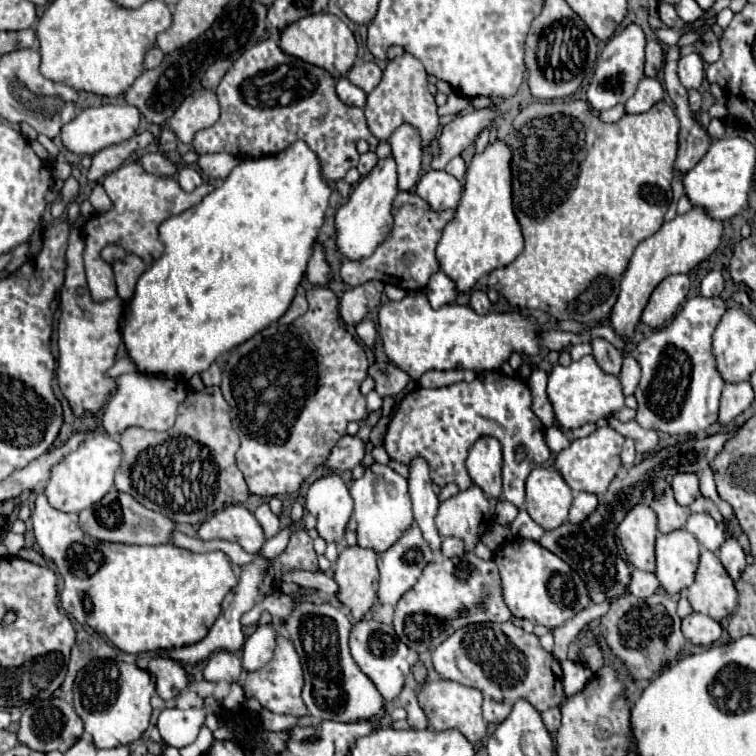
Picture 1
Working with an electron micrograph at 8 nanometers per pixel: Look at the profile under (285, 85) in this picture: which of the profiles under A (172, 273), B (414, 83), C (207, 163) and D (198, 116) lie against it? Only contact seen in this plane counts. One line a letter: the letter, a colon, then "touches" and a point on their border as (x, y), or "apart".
A: touches (290, 146)
B: touches (367, 125)
C: touches (222, 152)
D: touches (215, 121)

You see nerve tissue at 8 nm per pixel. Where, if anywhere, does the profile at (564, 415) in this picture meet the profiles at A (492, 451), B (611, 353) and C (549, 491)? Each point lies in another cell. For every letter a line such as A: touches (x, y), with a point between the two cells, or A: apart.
A: apart
B: touches (601, 368)
C: apart

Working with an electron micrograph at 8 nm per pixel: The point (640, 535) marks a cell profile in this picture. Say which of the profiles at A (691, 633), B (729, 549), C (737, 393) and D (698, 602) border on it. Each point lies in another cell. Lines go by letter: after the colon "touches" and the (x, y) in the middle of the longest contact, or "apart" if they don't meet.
A: apart
B: apart
C: apart
D: apart

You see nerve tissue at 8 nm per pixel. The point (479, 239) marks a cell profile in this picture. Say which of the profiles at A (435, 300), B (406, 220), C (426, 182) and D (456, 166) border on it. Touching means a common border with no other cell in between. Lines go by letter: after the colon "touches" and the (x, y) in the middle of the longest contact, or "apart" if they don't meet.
A: touches (451, 278)
B: touches (439, 241)
C: touches (460, 195)
D: touches (465, 173)

